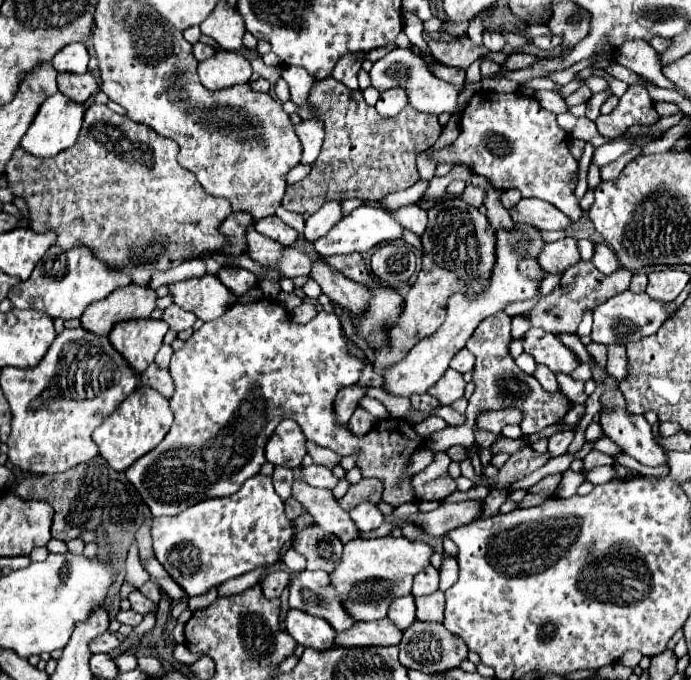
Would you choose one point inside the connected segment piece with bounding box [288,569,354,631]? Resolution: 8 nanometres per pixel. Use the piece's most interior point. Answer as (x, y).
(310, 591)

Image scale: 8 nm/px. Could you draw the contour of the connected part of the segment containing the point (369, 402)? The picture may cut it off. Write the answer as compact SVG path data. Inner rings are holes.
M365 396L358 404L359 407L369 411L376 418L389 415L387 408L377 399Z

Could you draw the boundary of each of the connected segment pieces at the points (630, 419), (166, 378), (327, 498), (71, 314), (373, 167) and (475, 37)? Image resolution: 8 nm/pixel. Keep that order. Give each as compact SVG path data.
M610 389L602 395L602 405L616 407L614 413L600 413L600 425L624 453L648 467L660 467L668 463L668 455L654 443L652 429L644 415L630 415L624 409L624 397L618 389Z
M154 363L142 373L142 383L140 387L144 385L150 385L154 387L156 391L160 391L164 397L170 397L174 393L174 381L172 381L172 375L166 371L166 369L158 369Z
M294 467L292 471L294 471L292 495L316 519L316 523L324 531L338 535L342 539L342 543L348 543L350 539L356 539L358 537L356 525L348 517L348 513L344 509L340 509L340 503L332 495L332 491L328 491L328 489L316 489L316 487L308 485L300 477L302 467Z
M54 245L38 261L30 279L20 281L18 285L14 285L10 289L8 299L18 309L38 309L52 319L60 317L66 321L66 319L80 317L90 303L100 301L100 299L108 297L114 289L126 287L130 283L132 283L130 275L126 275L124 271L118 271L118 269L110 269L88 247L76 247L70 251L64 251L58 245Z
M334 77L314 81L308 101L316 109L318 119L324 121L326 137L308 177L286 187L282 207L296 213L314 213L328 199L344 201L360 197L366 201L380 201L392 191L414 185L418 181L418 153L430 149L442 133L436 115L416 113L410 105L396 117L380 117L376 107L366 105L362 91L352 91Z
M477 17L470 22L470 26L467 31L467 35L472 42L477 45L482 45L482 33L485 30L484 21L482 18Z

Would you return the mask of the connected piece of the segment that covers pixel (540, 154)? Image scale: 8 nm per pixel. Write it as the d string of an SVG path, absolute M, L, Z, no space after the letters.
M478 91L468 107L460 115L460 135L454 143L450 143L444 149L436 149L428 155L430 161L448 163L448 165L466 165L476 175L484 175L490 179L490 183L498 189L518 189L522 191L522 197L538 197L554 207L558 207L562 213L566 213L570 219L578 219L582 215L582 209L574 197L574 185L570 185L570 177L578 169L578 161L568 151L568 133L556 123L556 115L546 111L534 97L524 97L516 93L494 93L494 91Z

